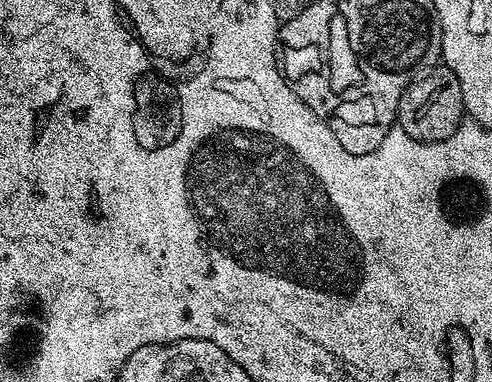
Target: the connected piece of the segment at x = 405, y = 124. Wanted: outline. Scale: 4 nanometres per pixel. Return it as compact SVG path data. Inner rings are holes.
M436 65L416 74L403 90L399 102L397 127L406 138L415 139L421 145L433 145L437 141L453 137L453 133L464 119L461 85L457 85L457 77L447 67Z

